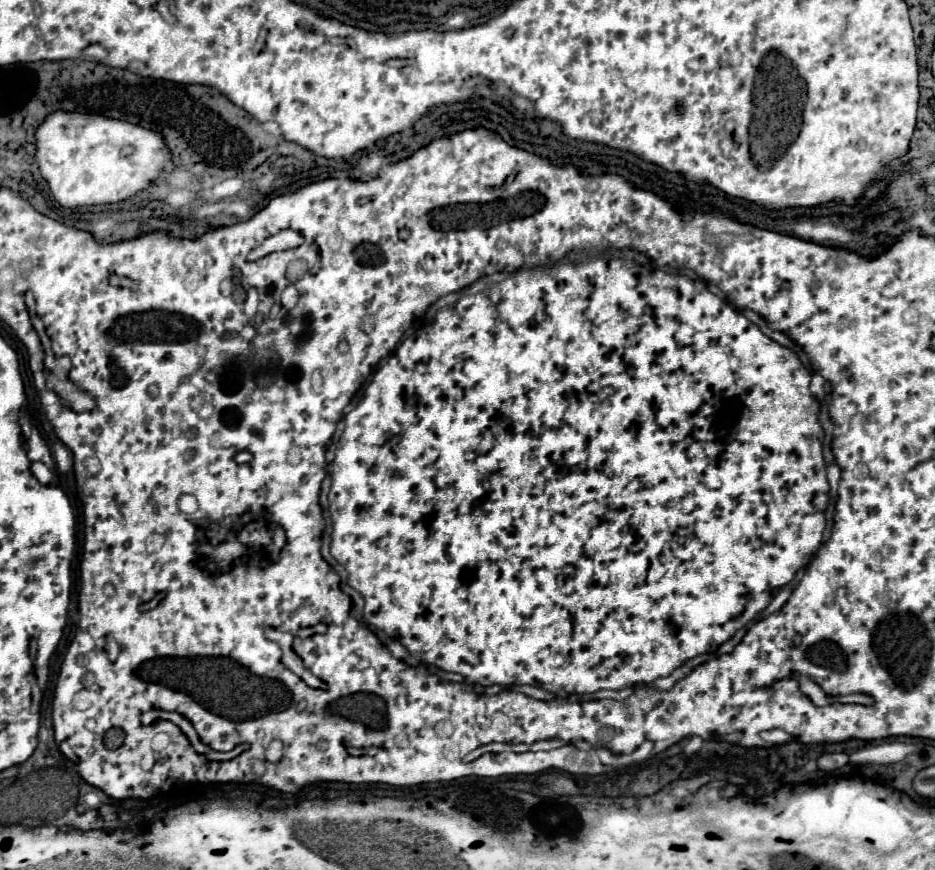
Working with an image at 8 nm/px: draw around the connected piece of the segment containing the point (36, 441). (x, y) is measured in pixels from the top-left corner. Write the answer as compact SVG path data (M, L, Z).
M37 428L31 430L31 440L29 440L29 454L33 456L33 462L35 460L41 460L49 470L55 470L55 460L51 456L51 450L47 448L47 444L43 442L43 438Z

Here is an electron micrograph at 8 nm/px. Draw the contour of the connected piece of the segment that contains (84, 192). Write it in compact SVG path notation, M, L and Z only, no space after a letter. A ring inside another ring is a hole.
M55 111L35 132L35 160L59 206L117 204L149 188L175 164L159 132L93 113Z

